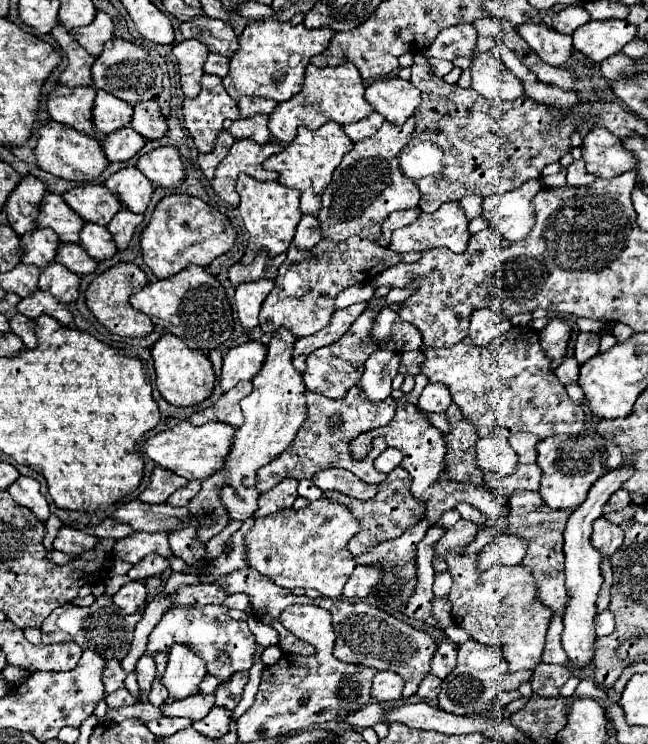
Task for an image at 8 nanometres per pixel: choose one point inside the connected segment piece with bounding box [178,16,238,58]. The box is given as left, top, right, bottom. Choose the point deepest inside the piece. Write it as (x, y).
(217, 35)

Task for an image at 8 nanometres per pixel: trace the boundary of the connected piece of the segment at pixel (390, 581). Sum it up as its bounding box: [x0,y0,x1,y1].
[356,518,430,610]

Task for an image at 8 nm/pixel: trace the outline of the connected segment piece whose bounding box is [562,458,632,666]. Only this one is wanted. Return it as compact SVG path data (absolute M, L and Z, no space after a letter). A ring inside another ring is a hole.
M632 458L624 460L620 464L620 468L606 472L604 476L600 476L596 480L596 484L590 488L588 498L582 506L578 506L564 530L564 556L566 556L566 588L570 594L568 600L568 608L564 614L564 632L562 632L562 646L568 654L568 658L576 664L576 666L586 666L592 660L594 654L594 616L596 616L596 596L598 590L602 586L602 576L600 576L600 552L596 548L592 548L590 544L590 534L592 534L592 522L596 518L600 518L604 514L604 504L608 502L608 498L628 480L632 478Z

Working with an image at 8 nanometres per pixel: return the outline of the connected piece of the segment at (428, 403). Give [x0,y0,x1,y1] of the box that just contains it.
[418,384,452,412]

